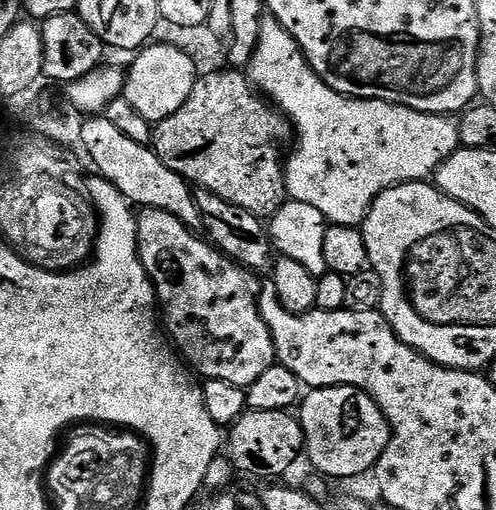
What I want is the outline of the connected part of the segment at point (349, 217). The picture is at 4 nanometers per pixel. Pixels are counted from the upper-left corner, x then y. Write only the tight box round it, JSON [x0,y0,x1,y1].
[247,17,461,228]

